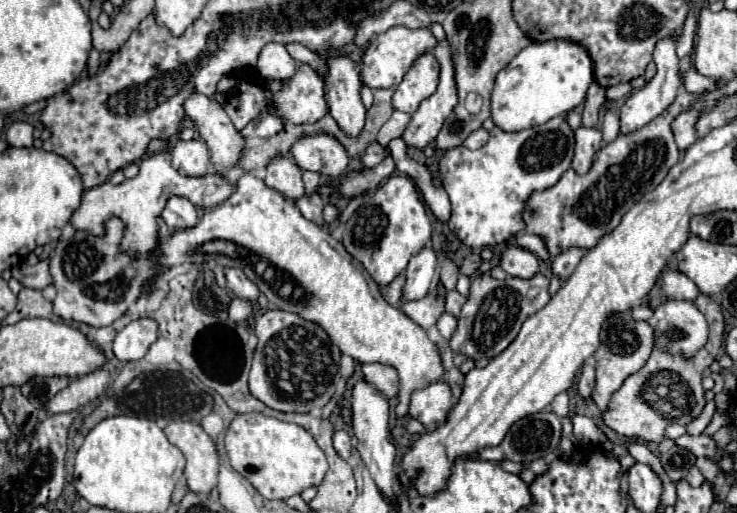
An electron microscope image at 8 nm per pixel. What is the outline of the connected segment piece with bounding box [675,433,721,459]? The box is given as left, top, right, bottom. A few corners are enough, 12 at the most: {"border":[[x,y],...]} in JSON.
{"border":[[685,433],[675,445],[693,451],[697,457],[717,457],[721,453],[707,435]]}

